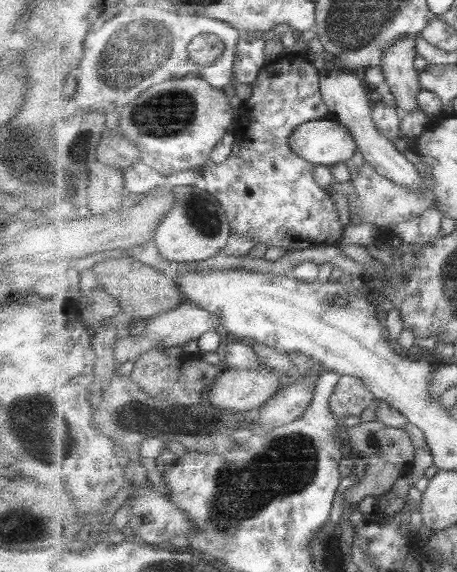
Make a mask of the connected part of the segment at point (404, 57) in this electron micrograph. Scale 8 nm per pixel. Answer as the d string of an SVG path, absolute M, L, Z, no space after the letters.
M402 38L385 50L381 65L396 97L397 107L403 114L421 109L418 96L424 89L420 83L421 73L416 67L419 56L417 47L416 38Z

